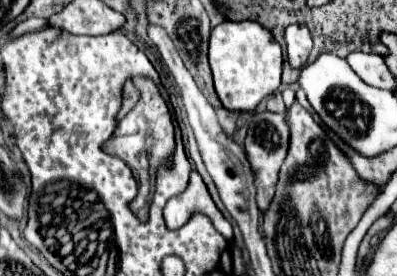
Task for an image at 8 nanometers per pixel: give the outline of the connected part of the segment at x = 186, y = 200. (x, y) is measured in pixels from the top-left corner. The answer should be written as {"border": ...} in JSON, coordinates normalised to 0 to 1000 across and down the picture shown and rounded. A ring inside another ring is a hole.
{"border":[[[496,612],[481,620],[481,641],[476,641],[476,678],[461,707],[451,714],[436,714],[421,750],[416,750],[416,808],[421,822],[431,830],[451,830],[456,815],[471,808],[471,793],[481,786],[481,772],[491,764],[506,764],[506,772],[521,772],[521,786],[531,786],[542,830],[582,873],[587,859],[587,837],[582,837],[582,808],[562,786],[562,772],[547,757],[547,743],[537,736],[526,692],[521,692],[521,670],[511,663],[506,634]]]}

